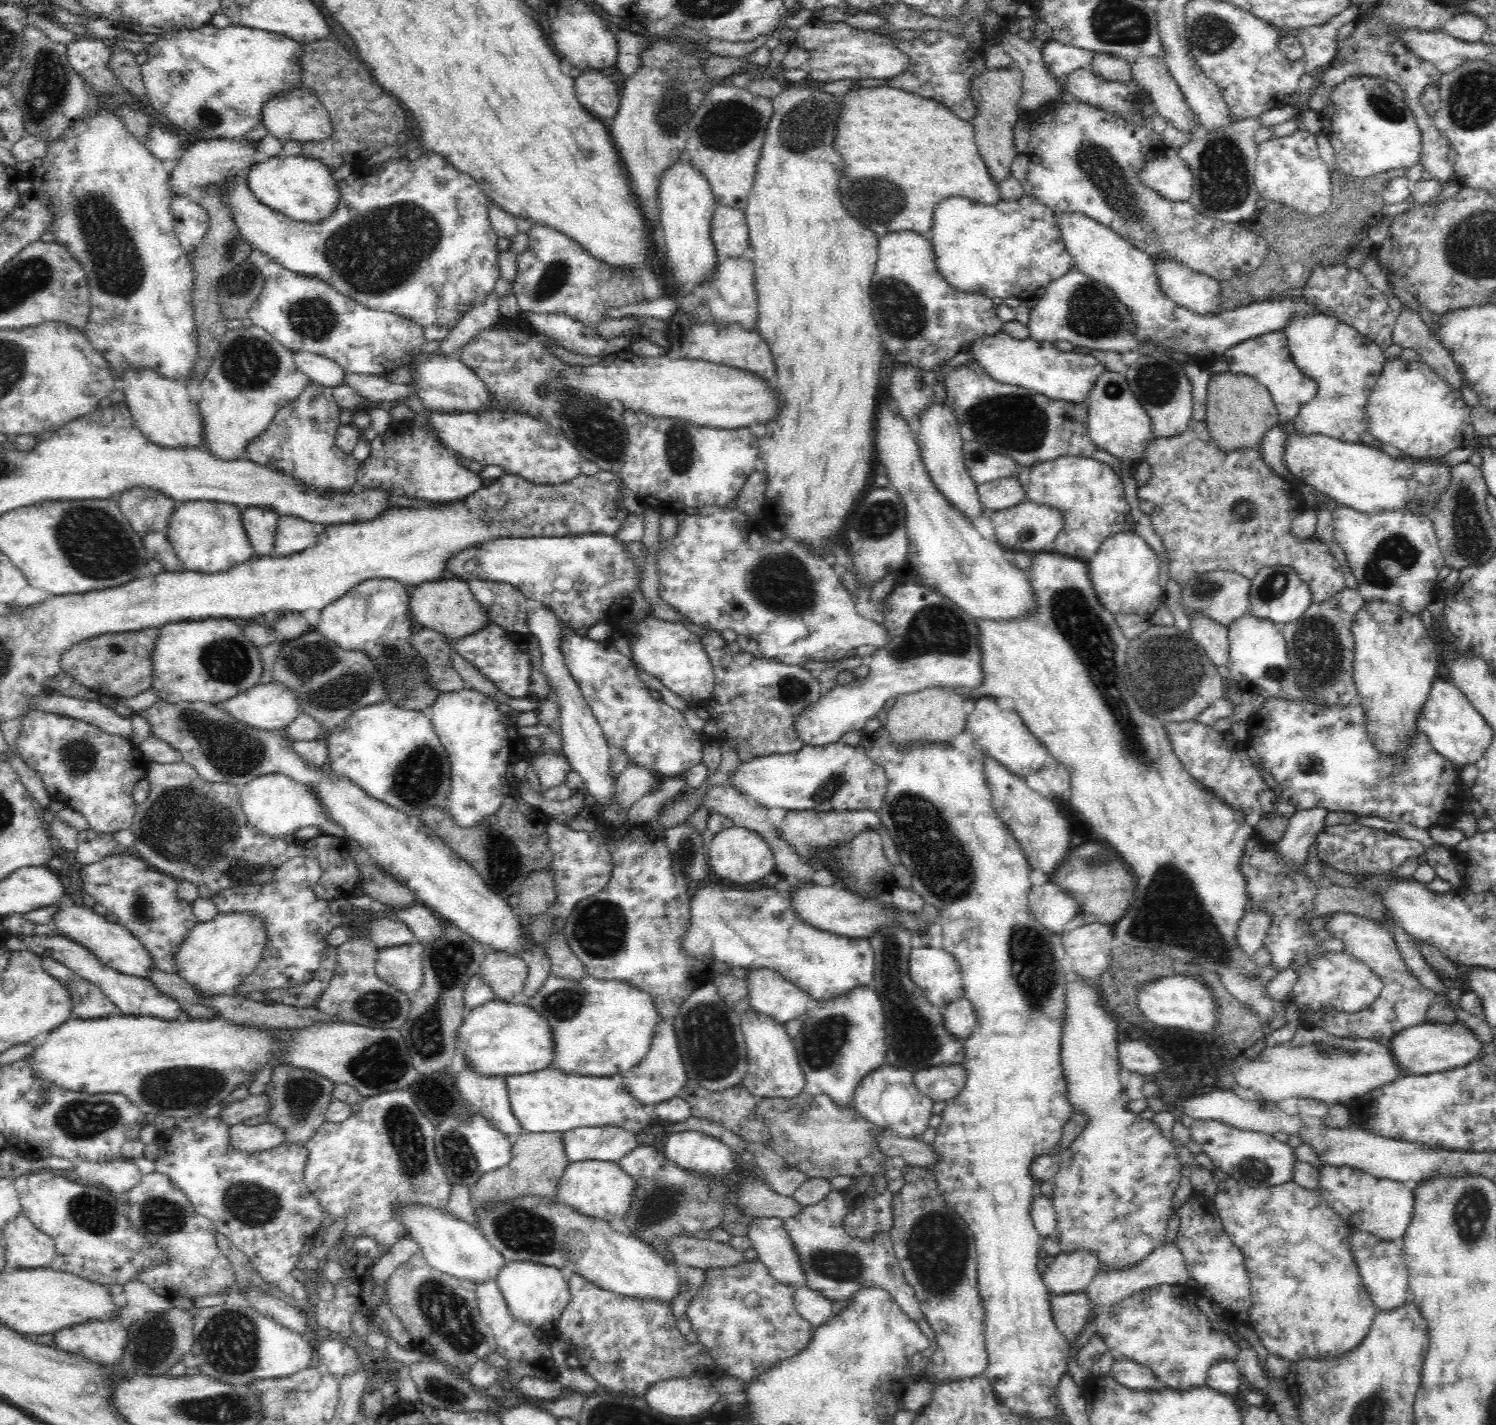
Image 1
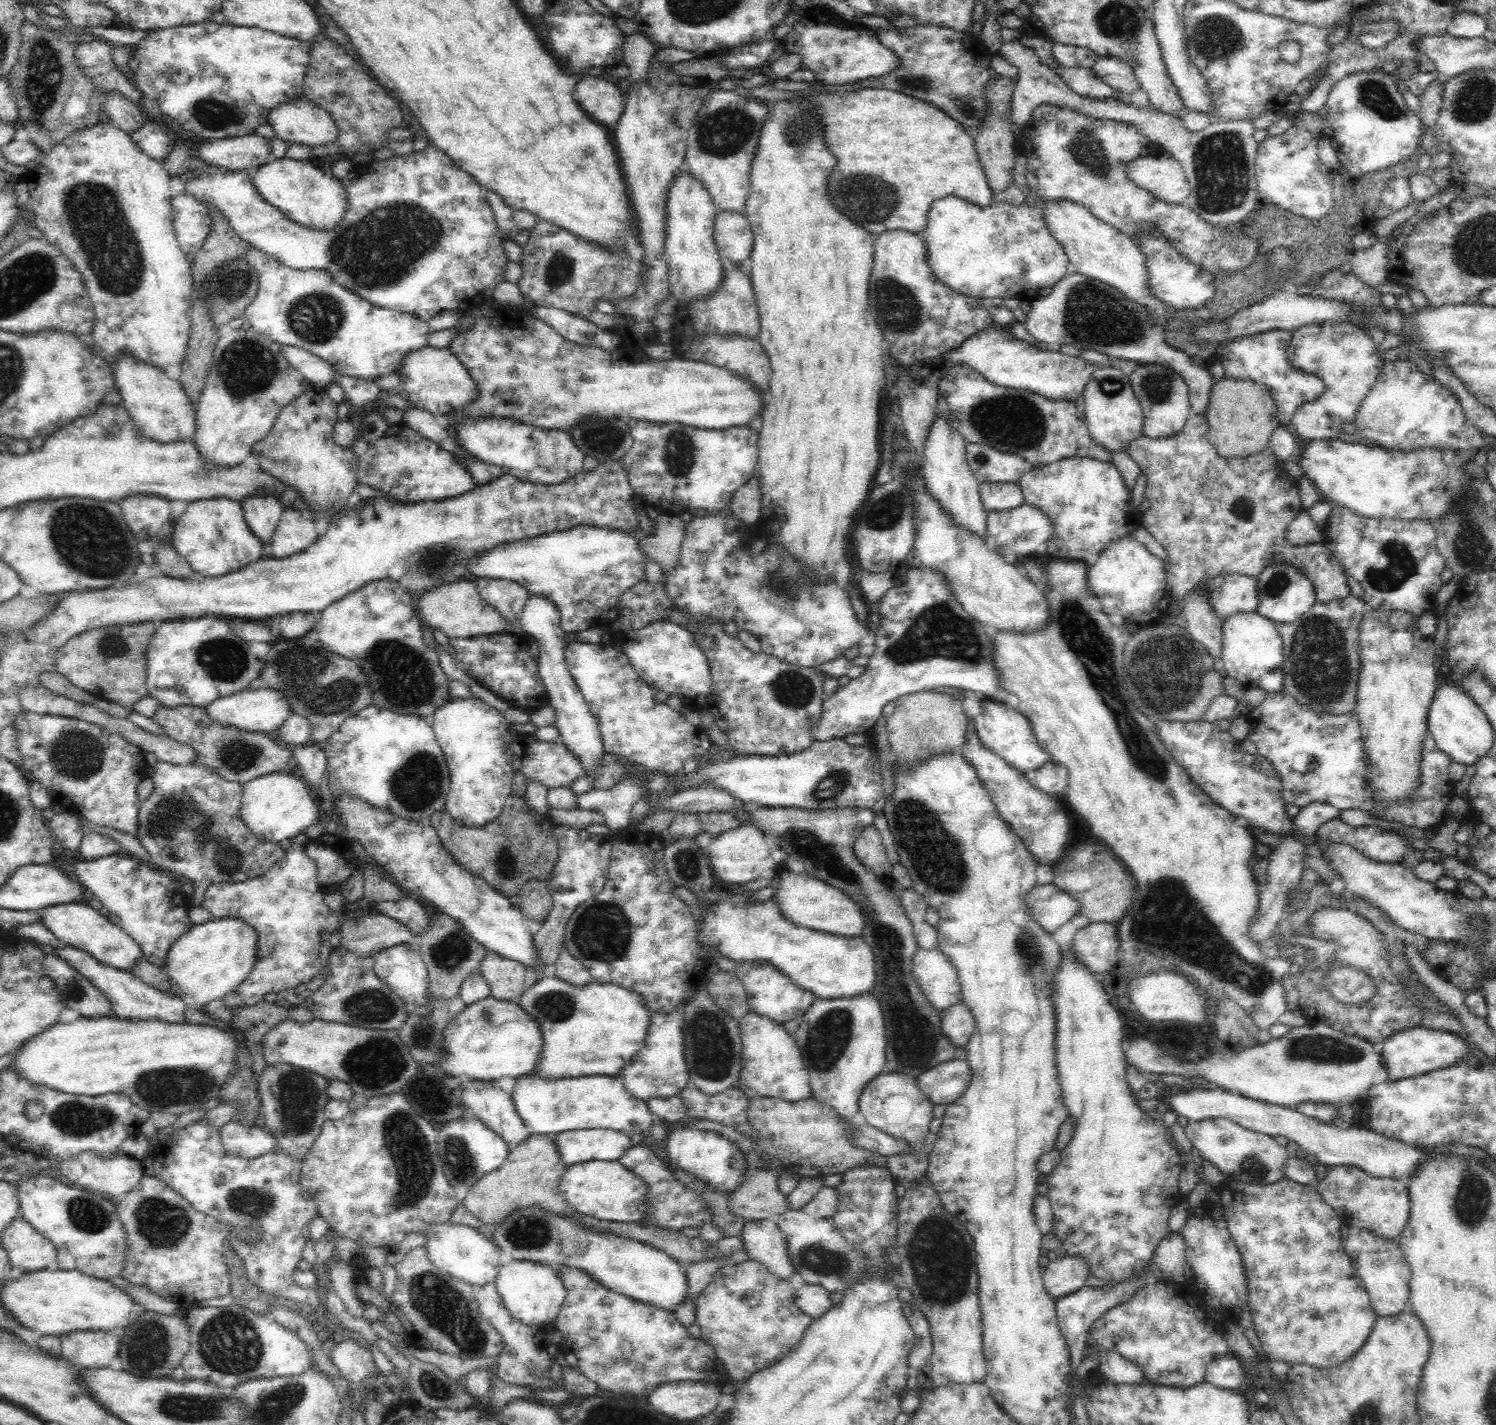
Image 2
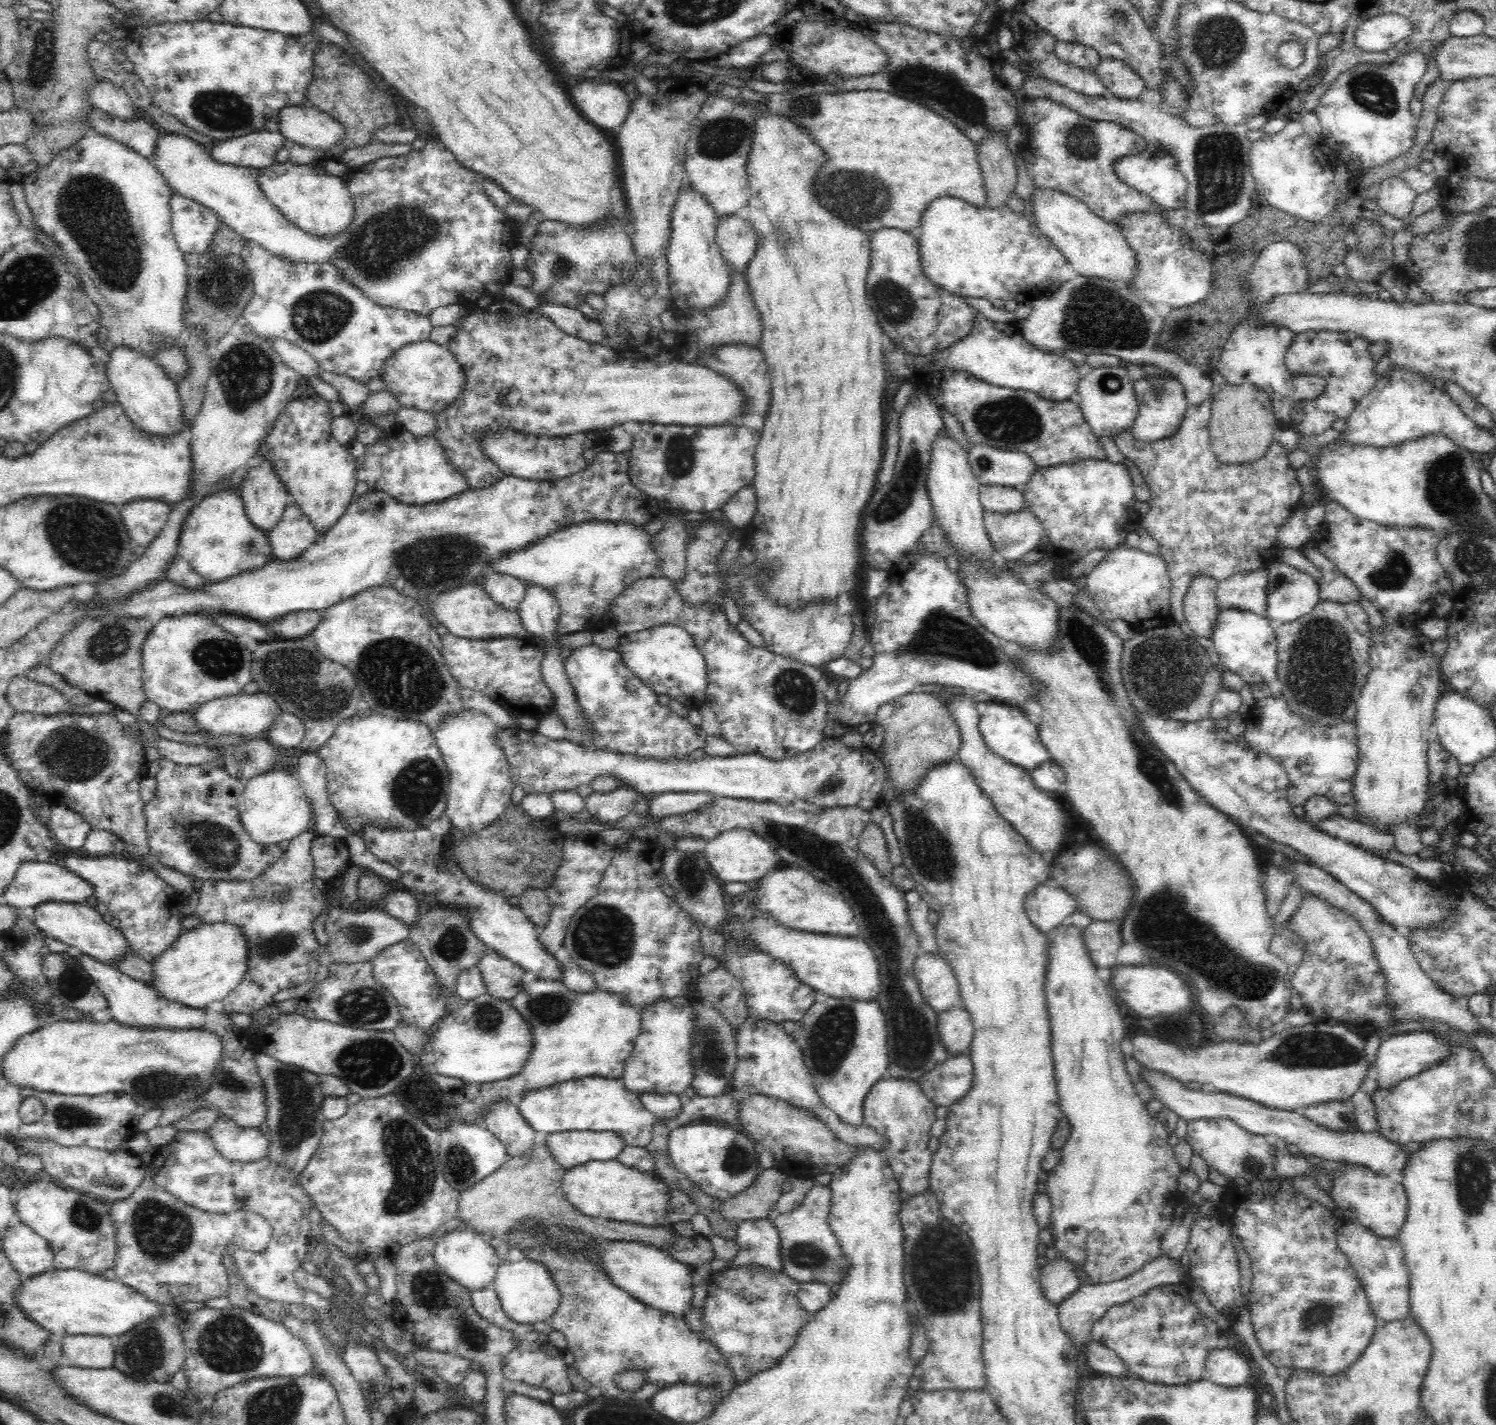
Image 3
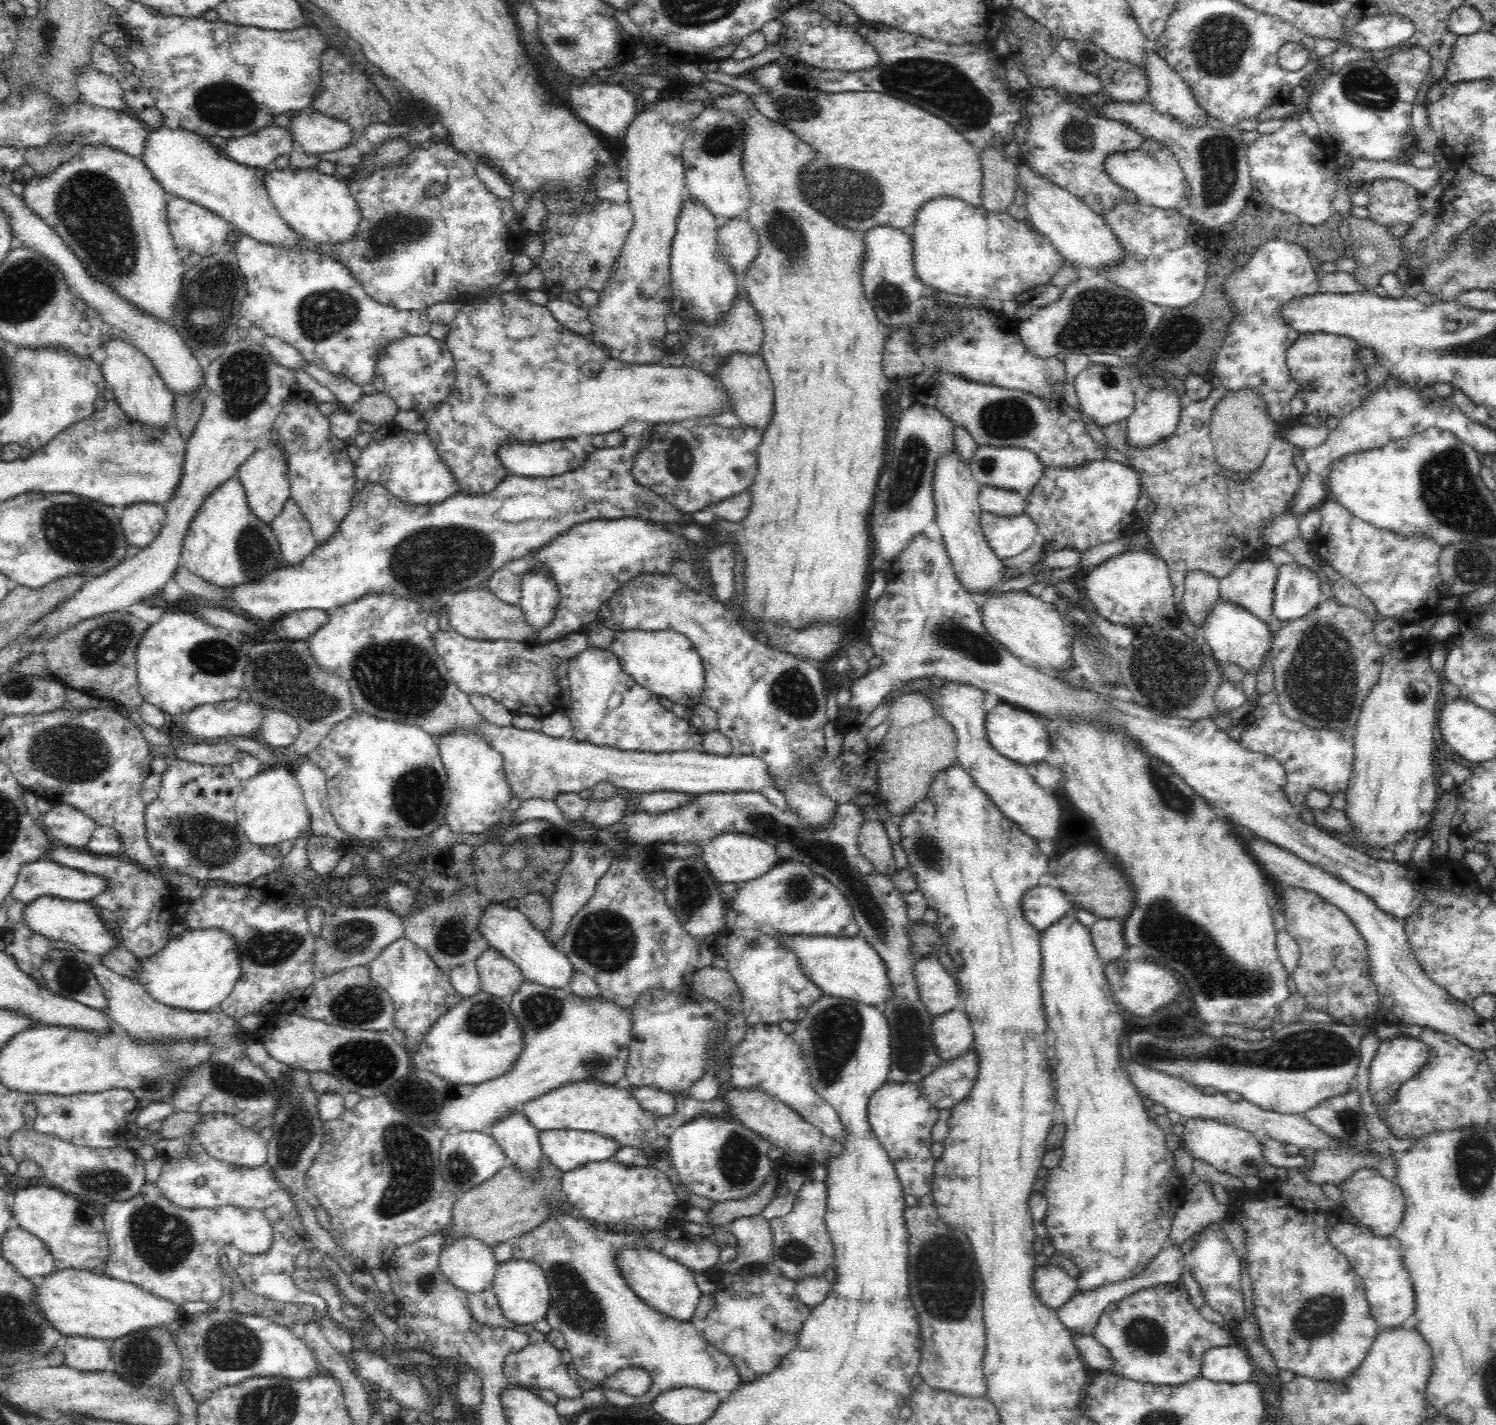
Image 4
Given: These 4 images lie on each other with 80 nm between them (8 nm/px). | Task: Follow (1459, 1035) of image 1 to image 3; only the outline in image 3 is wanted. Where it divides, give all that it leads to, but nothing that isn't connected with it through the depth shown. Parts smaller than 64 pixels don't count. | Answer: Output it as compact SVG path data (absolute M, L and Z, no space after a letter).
M1412 1031L1402 1033L1389 1038L1383 1038L1379 1046L1376 1061L1371 1069L1371 1074L1375 1077L1377 1089L1388 1090L1394 1088L1407 1078L1412 1078L1420 1074L1426 1068L1436 1065L1444 1056L1450 1052L1448 1041L1436 1037L1426 1031Z

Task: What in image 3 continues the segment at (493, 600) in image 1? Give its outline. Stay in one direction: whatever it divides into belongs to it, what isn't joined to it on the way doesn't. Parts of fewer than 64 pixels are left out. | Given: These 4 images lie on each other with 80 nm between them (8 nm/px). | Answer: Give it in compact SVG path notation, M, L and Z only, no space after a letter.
M496 571L490 572L480 585L492 600L508 610L517 610L524 598L524 590L527 586L526 581L522 581L522 579Z

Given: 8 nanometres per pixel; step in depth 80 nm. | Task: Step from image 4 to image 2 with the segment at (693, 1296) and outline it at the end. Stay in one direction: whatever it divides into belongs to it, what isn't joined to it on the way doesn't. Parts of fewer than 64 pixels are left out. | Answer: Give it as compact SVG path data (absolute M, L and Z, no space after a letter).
M536 1207L512 1213L498 1228L494 1229L493 1242L496 1242L504 1252L508 1252L516 1260L548 1264L552 1269L556 1269L559 1264L578 1267L578 1269L586 1271L596 1281L602 1282L602 1285L608 1289L624 1294L644 1305L675 1312L688 1298L687 1268L672 1259L663 1250L658 1250L647 1243L638 1242L636 1239L596 1233L596 1231L580 1225L580 1221L544 1213L542 1209L536 1209Z

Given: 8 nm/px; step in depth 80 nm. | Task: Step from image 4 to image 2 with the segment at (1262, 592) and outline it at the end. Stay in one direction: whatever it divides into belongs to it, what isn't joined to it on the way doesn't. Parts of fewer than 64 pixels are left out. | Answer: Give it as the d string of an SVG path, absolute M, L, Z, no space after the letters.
M1244 574L1218 575L1204 579L1208 585L1209 601L1218 618L1238 612L1256 613L1260 604L1257 577Z

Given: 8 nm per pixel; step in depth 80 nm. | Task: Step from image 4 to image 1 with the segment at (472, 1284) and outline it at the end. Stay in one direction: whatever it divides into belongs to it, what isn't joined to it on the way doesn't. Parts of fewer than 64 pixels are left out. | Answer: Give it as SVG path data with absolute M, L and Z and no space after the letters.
M412 1203L399 1210L401 1221L406 1225L407 1232L419 1244L430 1268L436 1272L445 1273L449 1277L472 1282L476 1285L496 1280L503 1270L504 1260L499 1250L491 1245L478 1226L456 1219L440 1209Z

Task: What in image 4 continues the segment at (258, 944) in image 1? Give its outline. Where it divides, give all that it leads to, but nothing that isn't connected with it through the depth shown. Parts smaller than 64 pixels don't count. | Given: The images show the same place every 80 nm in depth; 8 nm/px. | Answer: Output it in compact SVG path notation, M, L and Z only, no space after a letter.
M214 928L186 931L171 937L156 954L138 958L130 978L164 1006L203 1013L220 1004L232 992L240 978L240 959L236 956L236 943L226 931Z

